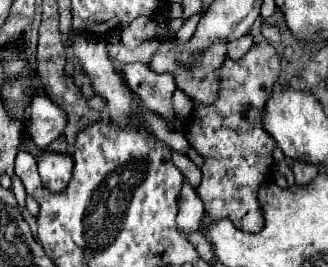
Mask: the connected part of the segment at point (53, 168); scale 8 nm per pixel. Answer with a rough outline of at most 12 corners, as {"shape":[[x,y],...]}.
{"shape":[[45,151],[39,159],[43,185],[61,193],[73,171],[73,157]]}

